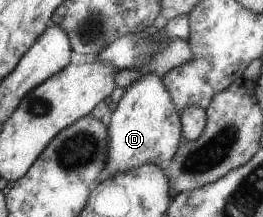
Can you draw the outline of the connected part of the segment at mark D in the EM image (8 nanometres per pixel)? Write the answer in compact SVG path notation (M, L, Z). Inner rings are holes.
M145 69L140 79L125 91L125 94L117 103L117 109L111 114L107 122L110 128L110 150L108 155L108 167L103 173L103 178L113 178L113 175L127 173L135 167L145 163L157 163L165 167L165 163L171 163L181 146L181 123L179 113L175 111L176 103L172 93L169 92L166 81L161 81L157 73Z

